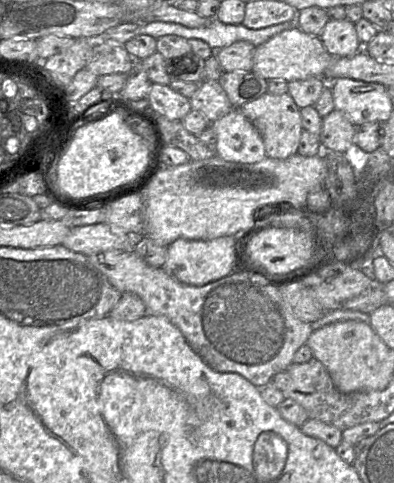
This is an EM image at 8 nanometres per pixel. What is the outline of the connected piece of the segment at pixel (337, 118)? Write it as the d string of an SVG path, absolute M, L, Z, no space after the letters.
M334 109L323 117L319 140L323 152L345 153L353 144L356 126L341 111Z

